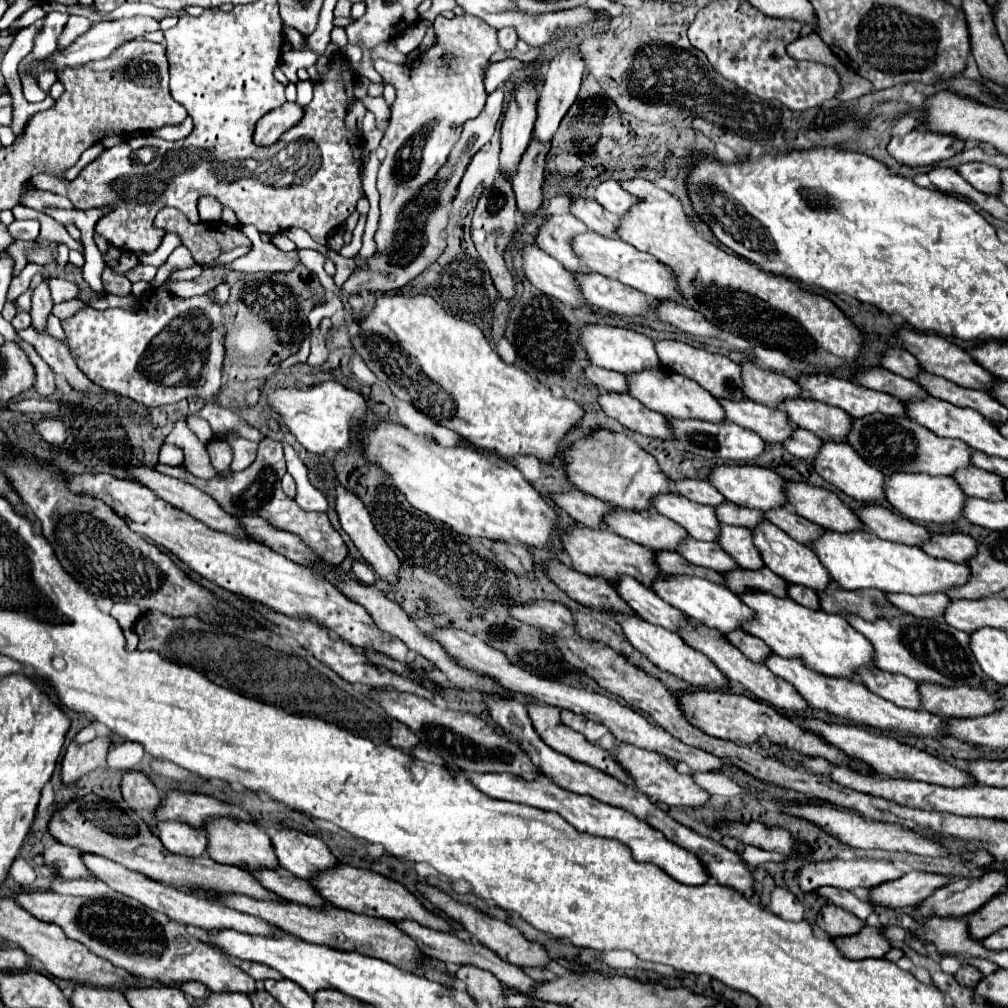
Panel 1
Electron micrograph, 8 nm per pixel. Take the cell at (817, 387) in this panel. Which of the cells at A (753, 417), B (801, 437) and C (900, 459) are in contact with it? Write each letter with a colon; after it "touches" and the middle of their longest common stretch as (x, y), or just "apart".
A: apart
B: apart
C: touches (882, 413)

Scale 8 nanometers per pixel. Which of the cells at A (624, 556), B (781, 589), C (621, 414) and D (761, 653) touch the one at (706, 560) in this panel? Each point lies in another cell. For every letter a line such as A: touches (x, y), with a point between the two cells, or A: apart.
A: apart
B: touches (731, 571)
C: apart
D: apart

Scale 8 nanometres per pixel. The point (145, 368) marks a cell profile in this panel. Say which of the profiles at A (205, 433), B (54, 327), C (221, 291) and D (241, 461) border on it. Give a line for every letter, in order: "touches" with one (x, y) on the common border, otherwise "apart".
A: touches (209, 426)
B: touches (65, 332)
C: touches (213, 301)
D: touches (230, 444)

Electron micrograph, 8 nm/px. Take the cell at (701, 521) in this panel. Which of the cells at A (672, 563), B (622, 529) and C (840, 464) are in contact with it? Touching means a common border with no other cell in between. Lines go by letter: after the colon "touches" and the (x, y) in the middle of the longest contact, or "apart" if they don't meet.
A: apart
B: touches (671, 520)
C: apart

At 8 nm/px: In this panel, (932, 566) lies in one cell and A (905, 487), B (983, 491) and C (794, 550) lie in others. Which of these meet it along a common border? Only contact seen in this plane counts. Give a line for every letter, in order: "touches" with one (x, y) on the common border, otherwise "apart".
A: apart
B: apart
C: touches (821, 563)

